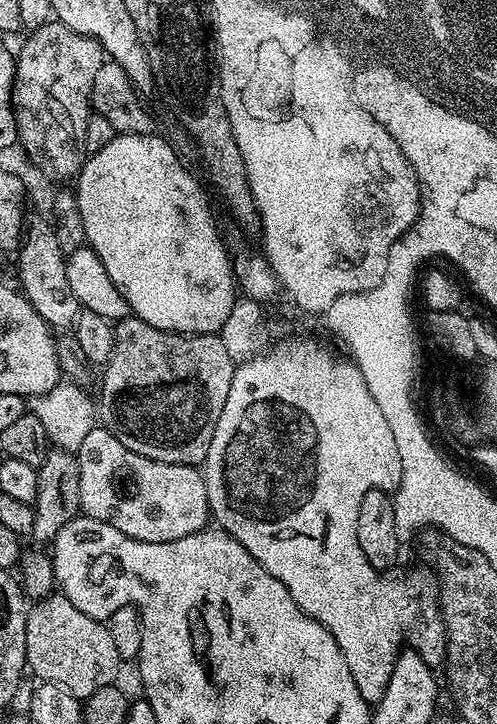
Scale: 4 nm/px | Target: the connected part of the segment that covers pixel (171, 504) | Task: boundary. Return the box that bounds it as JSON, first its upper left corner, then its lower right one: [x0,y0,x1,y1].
[74,426,209,544]

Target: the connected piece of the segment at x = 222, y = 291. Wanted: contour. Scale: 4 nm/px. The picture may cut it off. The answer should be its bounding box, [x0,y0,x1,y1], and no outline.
[74,134,238,334]

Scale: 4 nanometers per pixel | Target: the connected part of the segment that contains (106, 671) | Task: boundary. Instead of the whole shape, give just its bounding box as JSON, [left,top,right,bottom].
[26,594,122,698]

